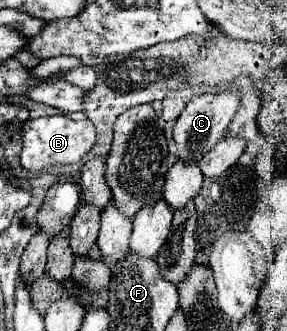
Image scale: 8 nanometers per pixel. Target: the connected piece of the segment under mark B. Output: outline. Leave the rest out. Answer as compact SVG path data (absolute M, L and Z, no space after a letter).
M39 116L23 122L23 148L21 148L21 168L39 174L43 168L75 164L79 162L95 144L95 126L89 120L71 120L67 116Z

